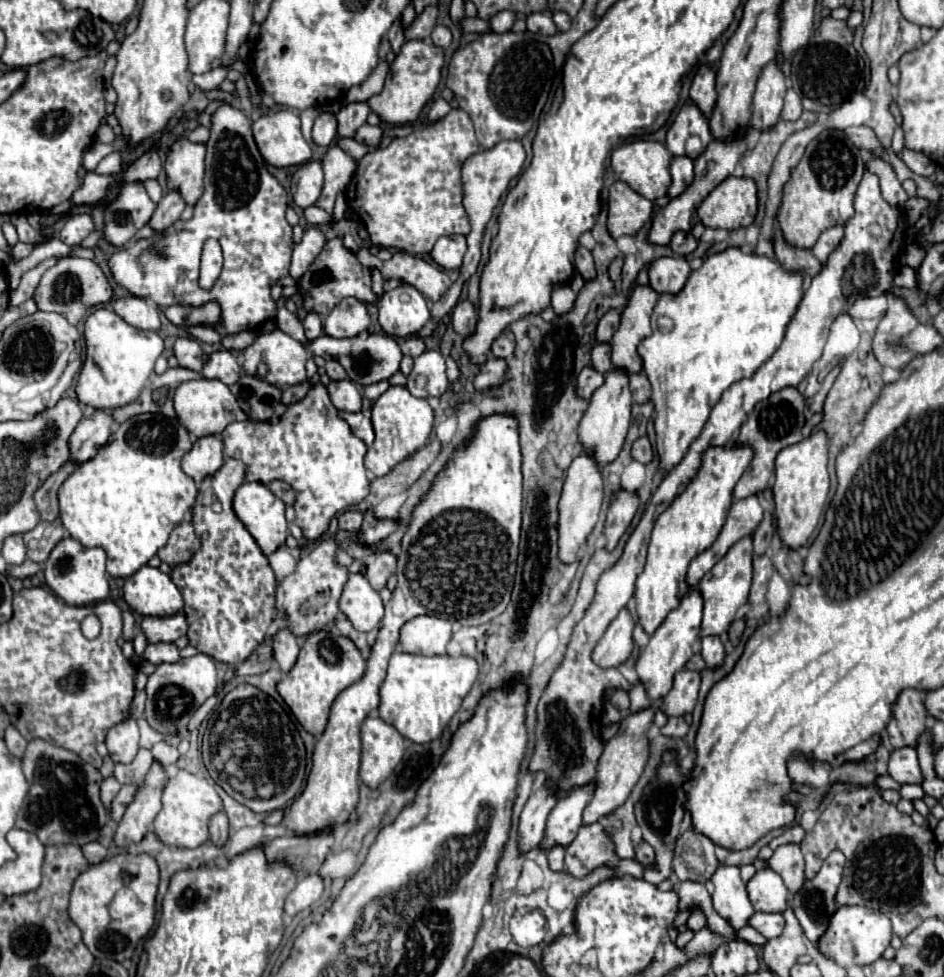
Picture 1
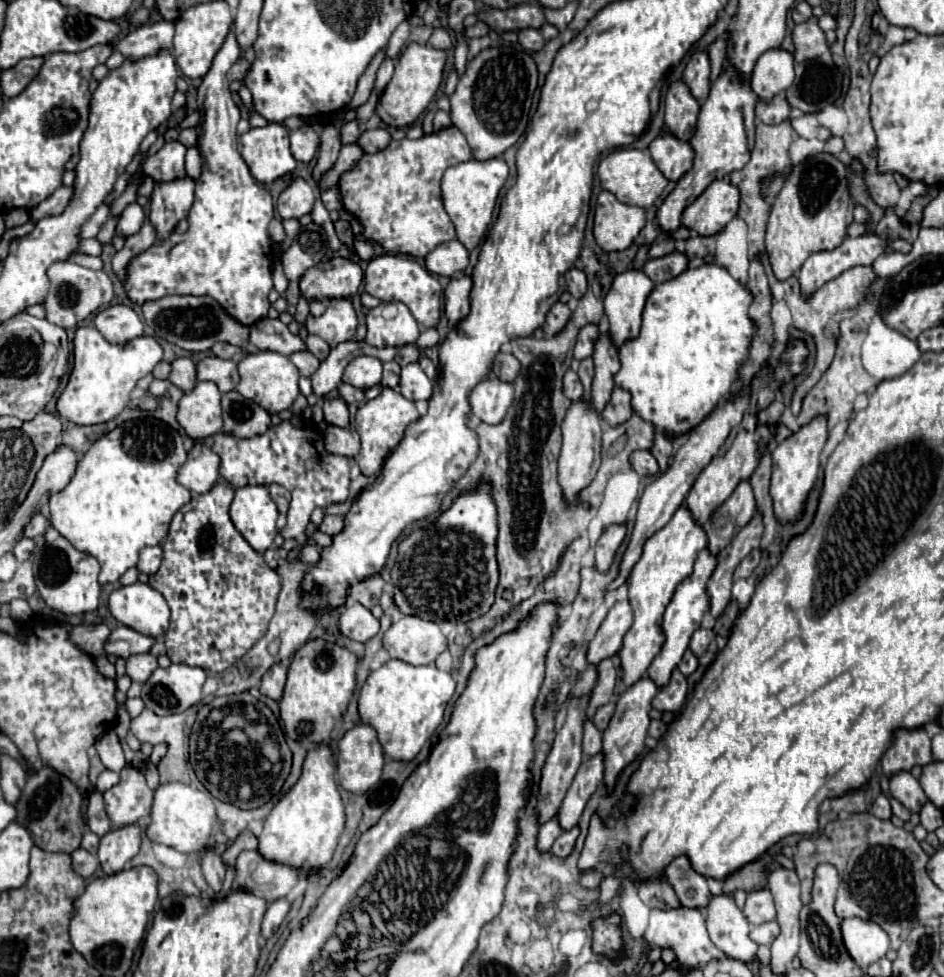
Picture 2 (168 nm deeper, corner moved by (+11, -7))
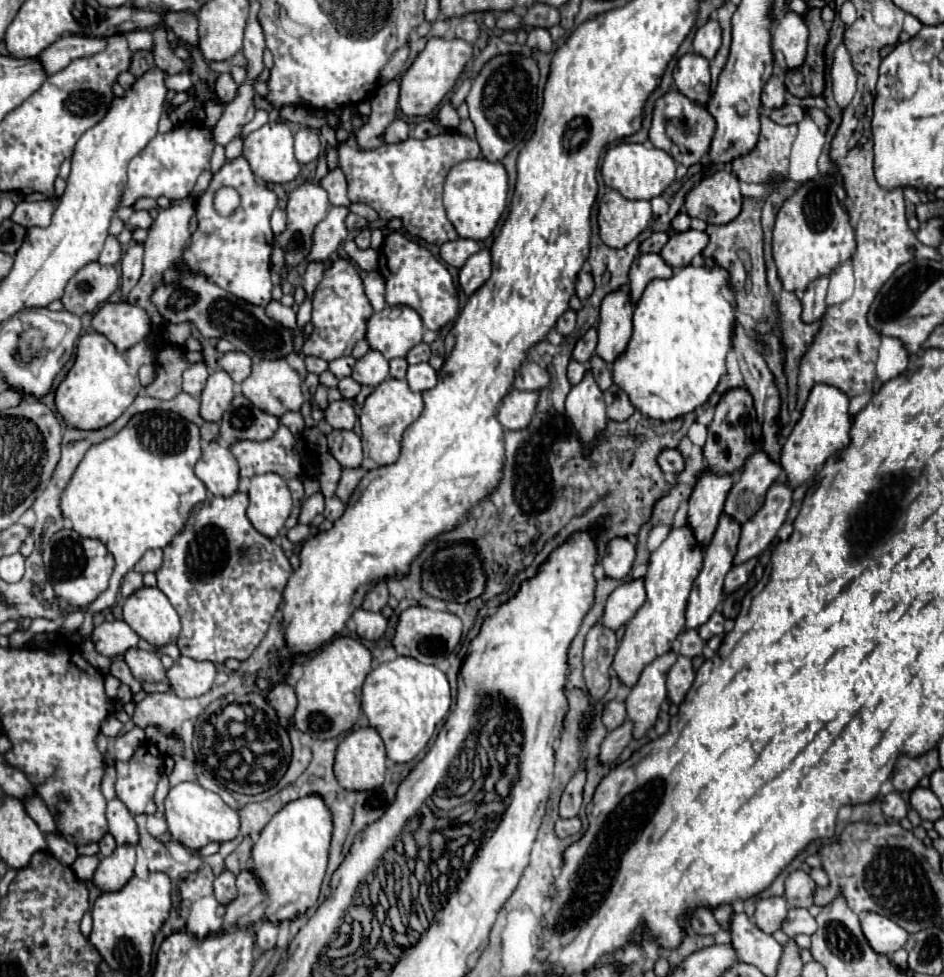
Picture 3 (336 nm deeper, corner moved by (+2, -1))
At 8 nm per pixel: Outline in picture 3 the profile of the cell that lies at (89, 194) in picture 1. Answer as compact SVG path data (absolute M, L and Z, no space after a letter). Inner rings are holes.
M21 201L13 215L11 215L11 221L17 223L17 225L23 225L23 227L47 227L49 221L51 221L51 215L55 211L55 205L51 201L35 201L35 203L27 203L27 201Z

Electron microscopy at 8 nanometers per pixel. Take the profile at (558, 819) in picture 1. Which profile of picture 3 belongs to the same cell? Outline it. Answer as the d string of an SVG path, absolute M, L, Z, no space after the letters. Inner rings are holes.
M625 721L621 727L613 729L601 743L601 751L599 751L599 757L597 761L601 765L609 765L613 763L621 751L627 747L627 743L631 741L631 729L633 729L633 723L631 721Z

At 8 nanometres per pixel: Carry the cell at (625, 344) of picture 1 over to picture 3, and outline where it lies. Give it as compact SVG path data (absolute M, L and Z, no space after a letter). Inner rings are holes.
M657 253L639 255L637 261L633 261L633 265L629 269L629 295L631 295L631 301L637 303L641 299L641 295L643 295L649 281L667 279L671 275L673 275L673 269L669 265L665 265L661 255L657 255Z

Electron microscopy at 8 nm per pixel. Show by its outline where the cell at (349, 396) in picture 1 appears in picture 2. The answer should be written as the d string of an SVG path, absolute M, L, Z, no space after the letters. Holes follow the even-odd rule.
M344 399L324 401L324 421L328 425L336 425L336 427L350 425L350 415L348 415L348 407L346 407Z

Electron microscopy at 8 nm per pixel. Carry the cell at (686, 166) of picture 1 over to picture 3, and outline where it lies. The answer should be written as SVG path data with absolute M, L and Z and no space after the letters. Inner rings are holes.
M671 89L655 103L655 115L653 115L653 125L649 129L649 139L653 145L657 145L657 149L665 149L665 153L669 153L677 163L685 167L699 163L703 155L709 151L713 133L715 133L715 121L709 115L707 107L695 105L679 91Z

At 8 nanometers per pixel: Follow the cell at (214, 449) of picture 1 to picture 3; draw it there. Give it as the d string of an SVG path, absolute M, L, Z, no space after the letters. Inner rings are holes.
M211 441L201 455L201 461L195 465L195 475L205 483L213 495L229 497L237 491L239 485L239 467L237 459L217 441Z

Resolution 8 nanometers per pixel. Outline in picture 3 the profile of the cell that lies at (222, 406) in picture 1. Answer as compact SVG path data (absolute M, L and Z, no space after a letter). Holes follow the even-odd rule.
M225 371L211 373L201 391L201 397L199 397L199 401L201 401L199 415L205 421L219 423L225 409L229 407L233 395L235 395L235 383L231 381L231 377Z

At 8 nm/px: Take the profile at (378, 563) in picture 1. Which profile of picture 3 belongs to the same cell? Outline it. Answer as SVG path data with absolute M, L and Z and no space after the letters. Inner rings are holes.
M379 581L379 583L365 595L361 607L367 609L367 611L381 611L381 607L387 605L387 597L389 597L389 593L387 593L387 583L385 583L385 581Z

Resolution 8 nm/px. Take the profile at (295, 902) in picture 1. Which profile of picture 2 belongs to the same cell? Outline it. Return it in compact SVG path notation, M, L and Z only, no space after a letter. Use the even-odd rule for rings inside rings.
M278 899L274 903L268 905L266 913L264 913L264 919L262 919L262 937L264 939L270 939L274 931L278 931L278 927L282 925L284 917L288 915L290 911L290 903L286 899Z

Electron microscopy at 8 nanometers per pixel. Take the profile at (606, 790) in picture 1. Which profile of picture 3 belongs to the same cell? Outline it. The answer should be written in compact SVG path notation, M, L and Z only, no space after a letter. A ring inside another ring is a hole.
M673 651L657 657L643 669L635 687L631 687L631 695L627 697L625 707L627 719L633 721L633 739L641 739L647 735L649 729L653 729L659 707L667 697L665 679L675 661L677 655Z

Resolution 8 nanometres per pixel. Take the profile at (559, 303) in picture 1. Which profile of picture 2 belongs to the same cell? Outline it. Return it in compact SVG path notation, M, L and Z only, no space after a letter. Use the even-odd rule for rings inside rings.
M556 303L556 305L550 309L550 313L548 313L548 317L546 317L546 323L542 325L546 337L554 337L556 333L560 333L560 331L566 327L566 323L568 323L570 317L572 317L570 307L564 305L564 303Z

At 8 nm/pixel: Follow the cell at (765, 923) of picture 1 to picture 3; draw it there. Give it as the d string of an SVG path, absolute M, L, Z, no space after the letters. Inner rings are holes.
M789 909L783 925L781 925L783 933L787 937L795 937L799 933L805 933L805 935L813 935L815 929L817 929L817 923L815 919L809 915L807 909Z

